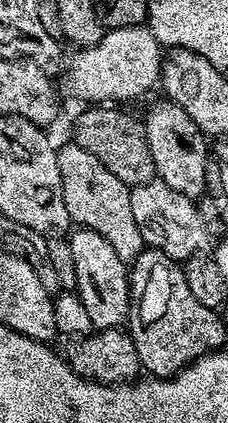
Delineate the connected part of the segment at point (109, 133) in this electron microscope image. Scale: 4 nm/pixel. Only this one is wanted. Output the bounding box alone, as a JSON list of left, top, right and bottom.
[73,104,157,188]

